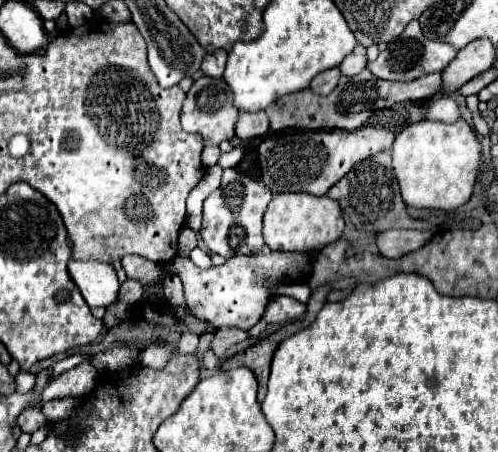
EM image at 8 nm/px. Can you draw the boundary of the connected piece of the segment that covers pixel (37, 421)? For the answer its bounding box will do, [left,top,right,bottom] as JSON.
[18,404,48,434]

